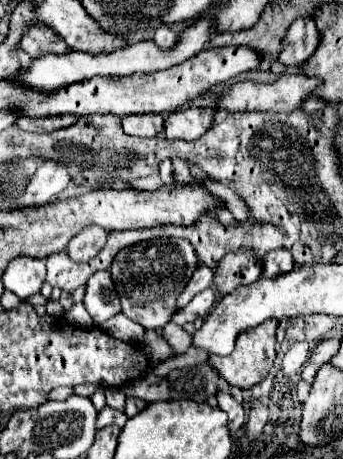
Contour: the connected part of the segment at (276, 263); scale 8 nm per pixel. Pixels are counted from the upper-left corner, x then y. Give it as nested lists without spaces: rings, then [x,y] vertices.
[[[287,249],[269,251],[263,259],[263,275],[261,277],[277,277],[277,273],[287,273],[295,267],[295,261]]]

